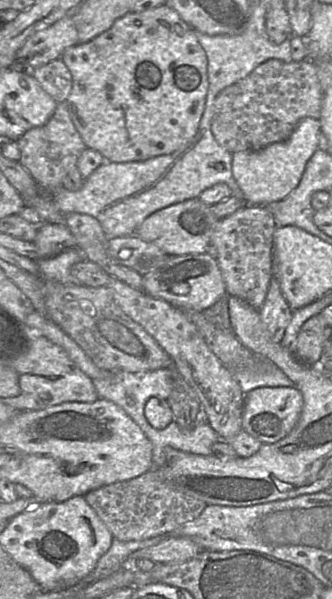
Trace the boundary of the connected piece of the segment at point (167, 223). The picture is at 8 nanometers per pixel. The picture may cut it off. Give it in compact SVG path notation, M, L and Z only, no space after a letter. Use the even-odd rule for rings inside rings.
M194 198L165 207L148 216L138 227L135 235L146 242L156 245L170 256L206 253L214 228L219 221L213 213L211 206L203 203L199 198Z

